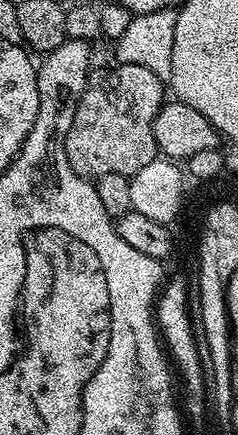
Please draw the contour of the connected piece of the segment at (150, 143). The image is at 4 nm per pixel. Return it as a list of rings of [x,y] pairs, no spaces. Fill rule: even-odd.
[[[115,63],[115,68],[95,67],[76,106],[76,118],[66,135],[66,153],[76,174],[97,178],[104,174],[132,177],[158,155],[154,119],[163,106],[164,81],[144,66]]]

